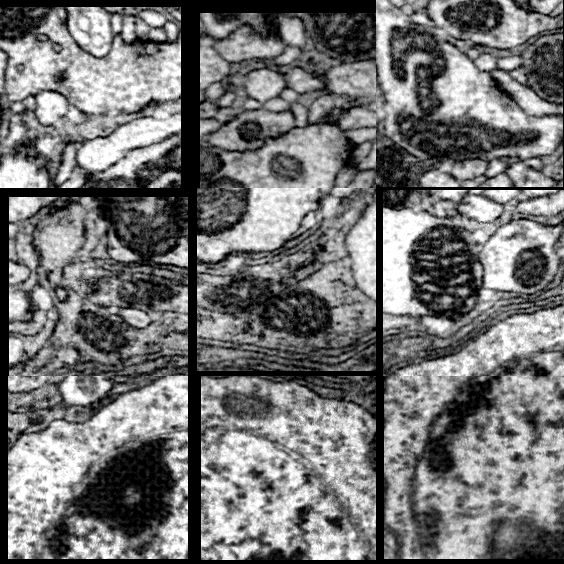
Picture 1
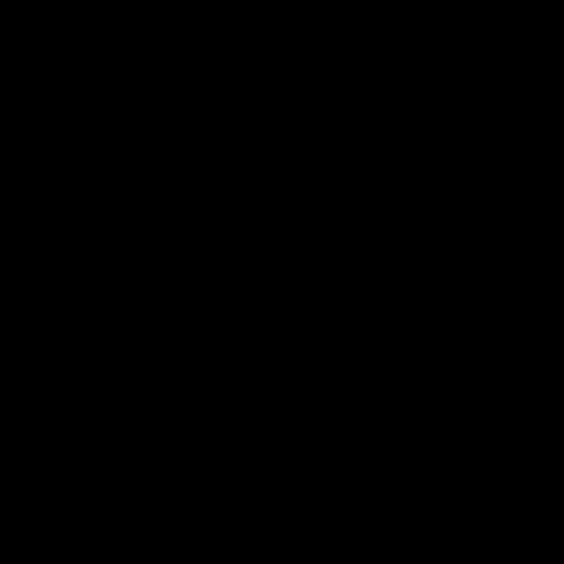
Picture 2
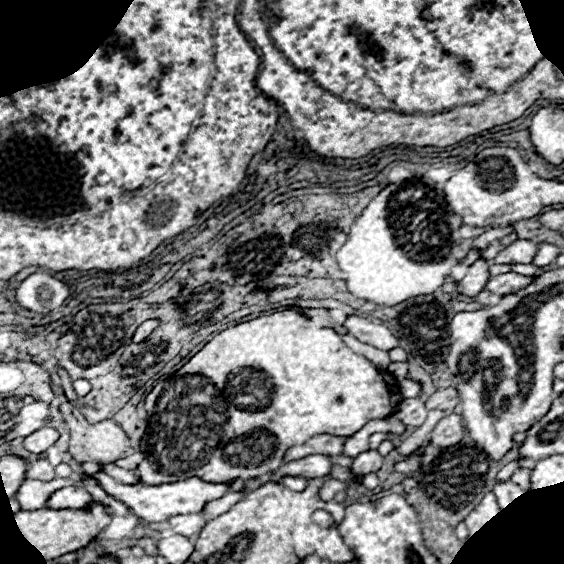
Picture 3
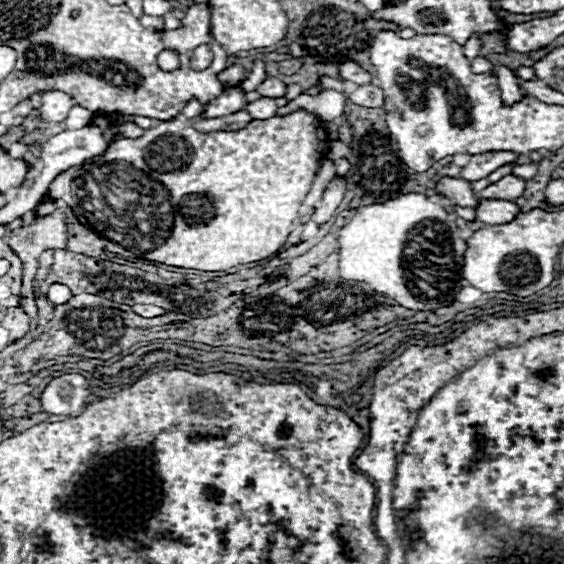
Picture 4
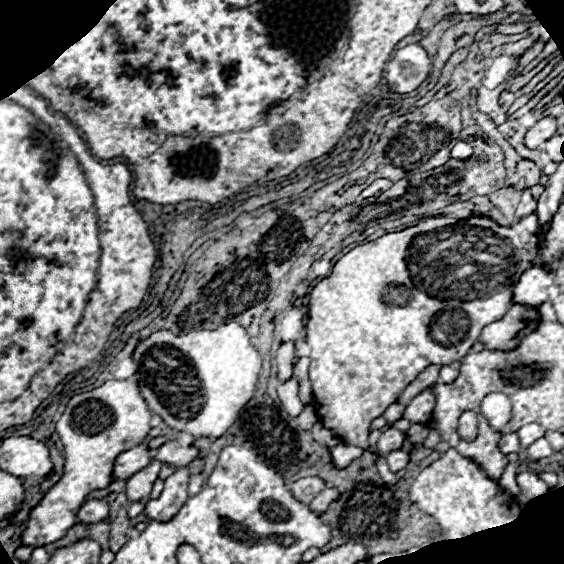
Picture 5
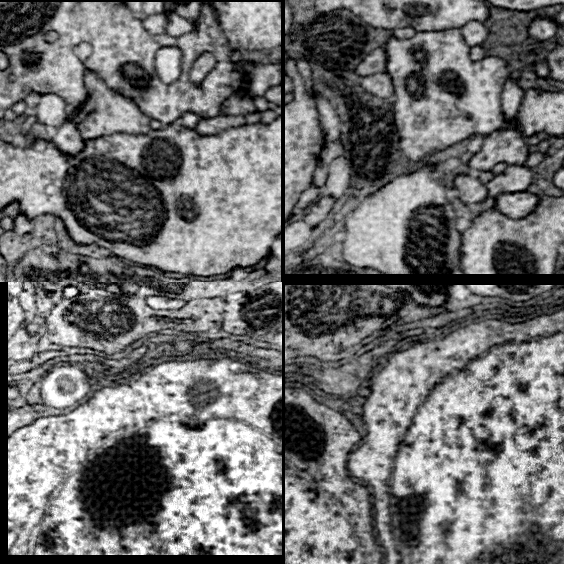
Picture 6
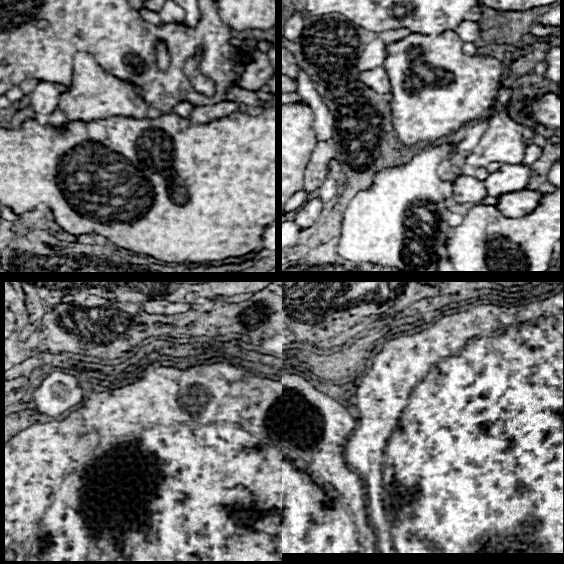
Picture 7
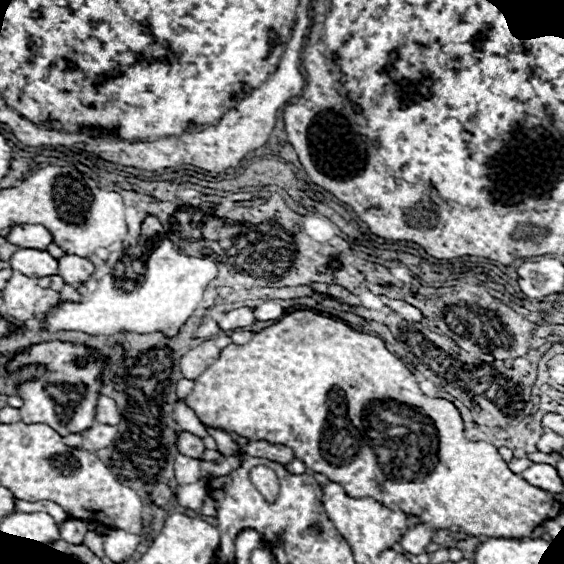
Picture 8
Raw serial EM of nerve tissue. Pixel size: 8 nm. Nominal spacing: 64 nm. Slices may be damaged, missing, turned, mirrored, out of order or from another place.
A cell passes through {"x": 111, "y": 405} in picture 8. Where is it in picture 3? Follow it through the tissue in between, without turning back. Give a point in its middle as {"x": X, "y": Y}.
{"x": 446, "y": 398}

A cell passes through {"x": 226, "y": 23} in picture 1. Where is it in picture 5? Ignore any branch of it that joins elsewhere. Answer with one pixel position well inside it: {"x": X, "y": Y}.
{"x": 531, "y": 488}

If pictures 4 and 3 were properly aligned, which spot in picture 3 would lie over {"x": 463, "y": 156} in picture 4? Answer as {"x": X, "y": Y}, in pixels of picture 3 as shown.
{"x": 501, "y": 300}

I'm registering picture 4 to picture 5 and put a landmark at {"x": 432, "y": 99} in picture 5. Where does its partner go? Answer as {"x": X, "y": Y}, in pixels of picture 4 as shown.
{"x": 57, "y": 355}

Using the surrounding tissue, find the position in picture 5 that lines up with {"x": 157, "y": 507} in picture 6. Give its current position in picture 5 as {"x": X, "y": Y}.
{"x": 268, "y": 13}

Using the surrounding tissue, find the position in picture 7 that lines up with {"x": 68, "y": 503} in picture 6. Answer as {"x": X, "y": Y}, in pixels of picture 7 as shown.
{"x": 64, "y": 508}

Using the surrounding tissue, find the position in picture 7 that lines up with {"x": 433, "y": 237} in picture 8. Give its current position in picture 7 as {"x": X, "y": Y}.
{"x": 169, "y": 384}

